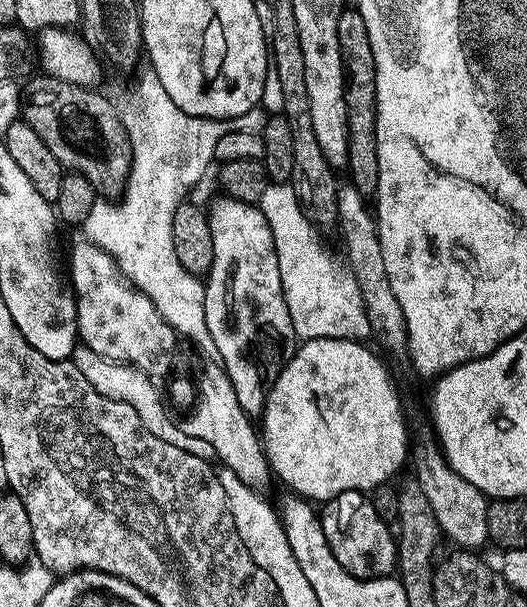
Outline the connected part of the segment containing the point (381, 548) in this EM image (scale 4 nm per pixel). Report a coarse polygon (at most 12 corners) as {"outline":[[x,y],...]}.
{"outline":[[365,492],[321,506],[324,539],[348,575],[398,564],[391,526]]}

